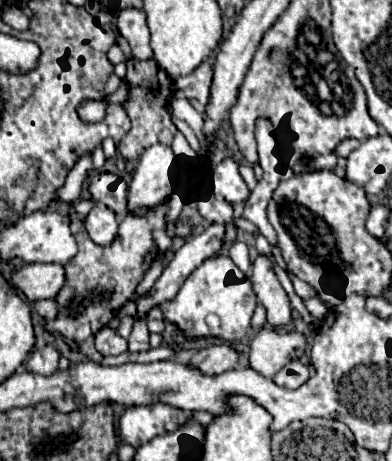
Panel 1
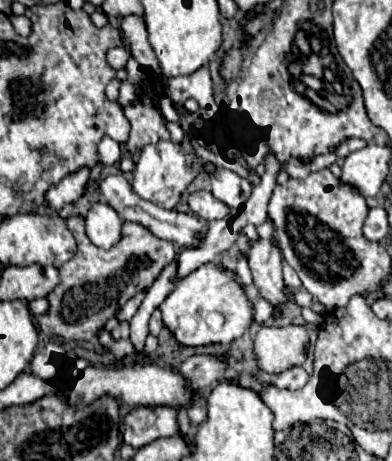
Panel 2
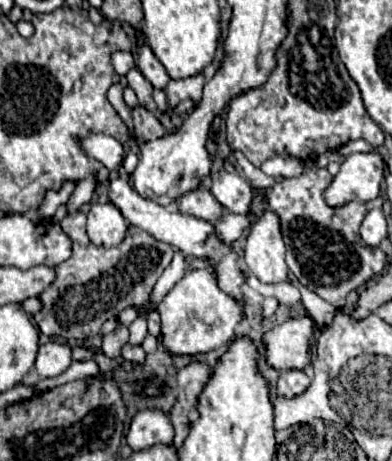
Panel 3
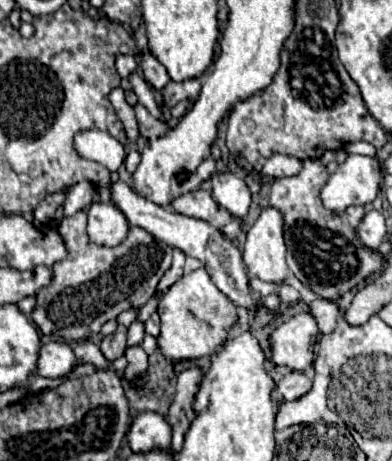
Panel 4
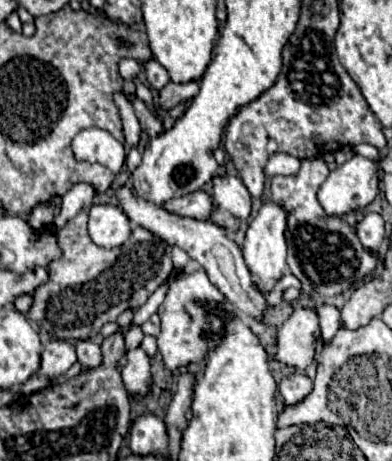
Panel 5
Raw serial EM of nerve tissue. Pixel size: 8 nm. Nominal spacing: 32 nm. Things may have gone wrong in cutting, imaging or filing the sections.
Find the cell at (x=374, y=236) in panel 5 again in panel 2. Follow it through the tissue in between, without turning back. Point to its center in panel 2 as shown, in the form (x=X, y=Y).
(x=376, y=228)

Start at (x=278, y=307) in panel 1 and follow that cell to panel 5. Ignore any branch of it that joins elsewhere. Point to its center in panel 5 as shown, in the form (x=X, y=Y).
(x=265, y=249)

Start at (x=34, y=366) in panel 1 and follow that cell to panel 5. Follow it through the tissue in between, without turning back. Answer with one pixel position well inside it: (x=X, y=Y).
(x=58, y=357)

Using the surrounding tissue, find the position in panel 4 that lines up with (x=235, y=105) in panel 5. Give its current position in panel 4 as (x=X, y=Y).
(x=235, y=105)

